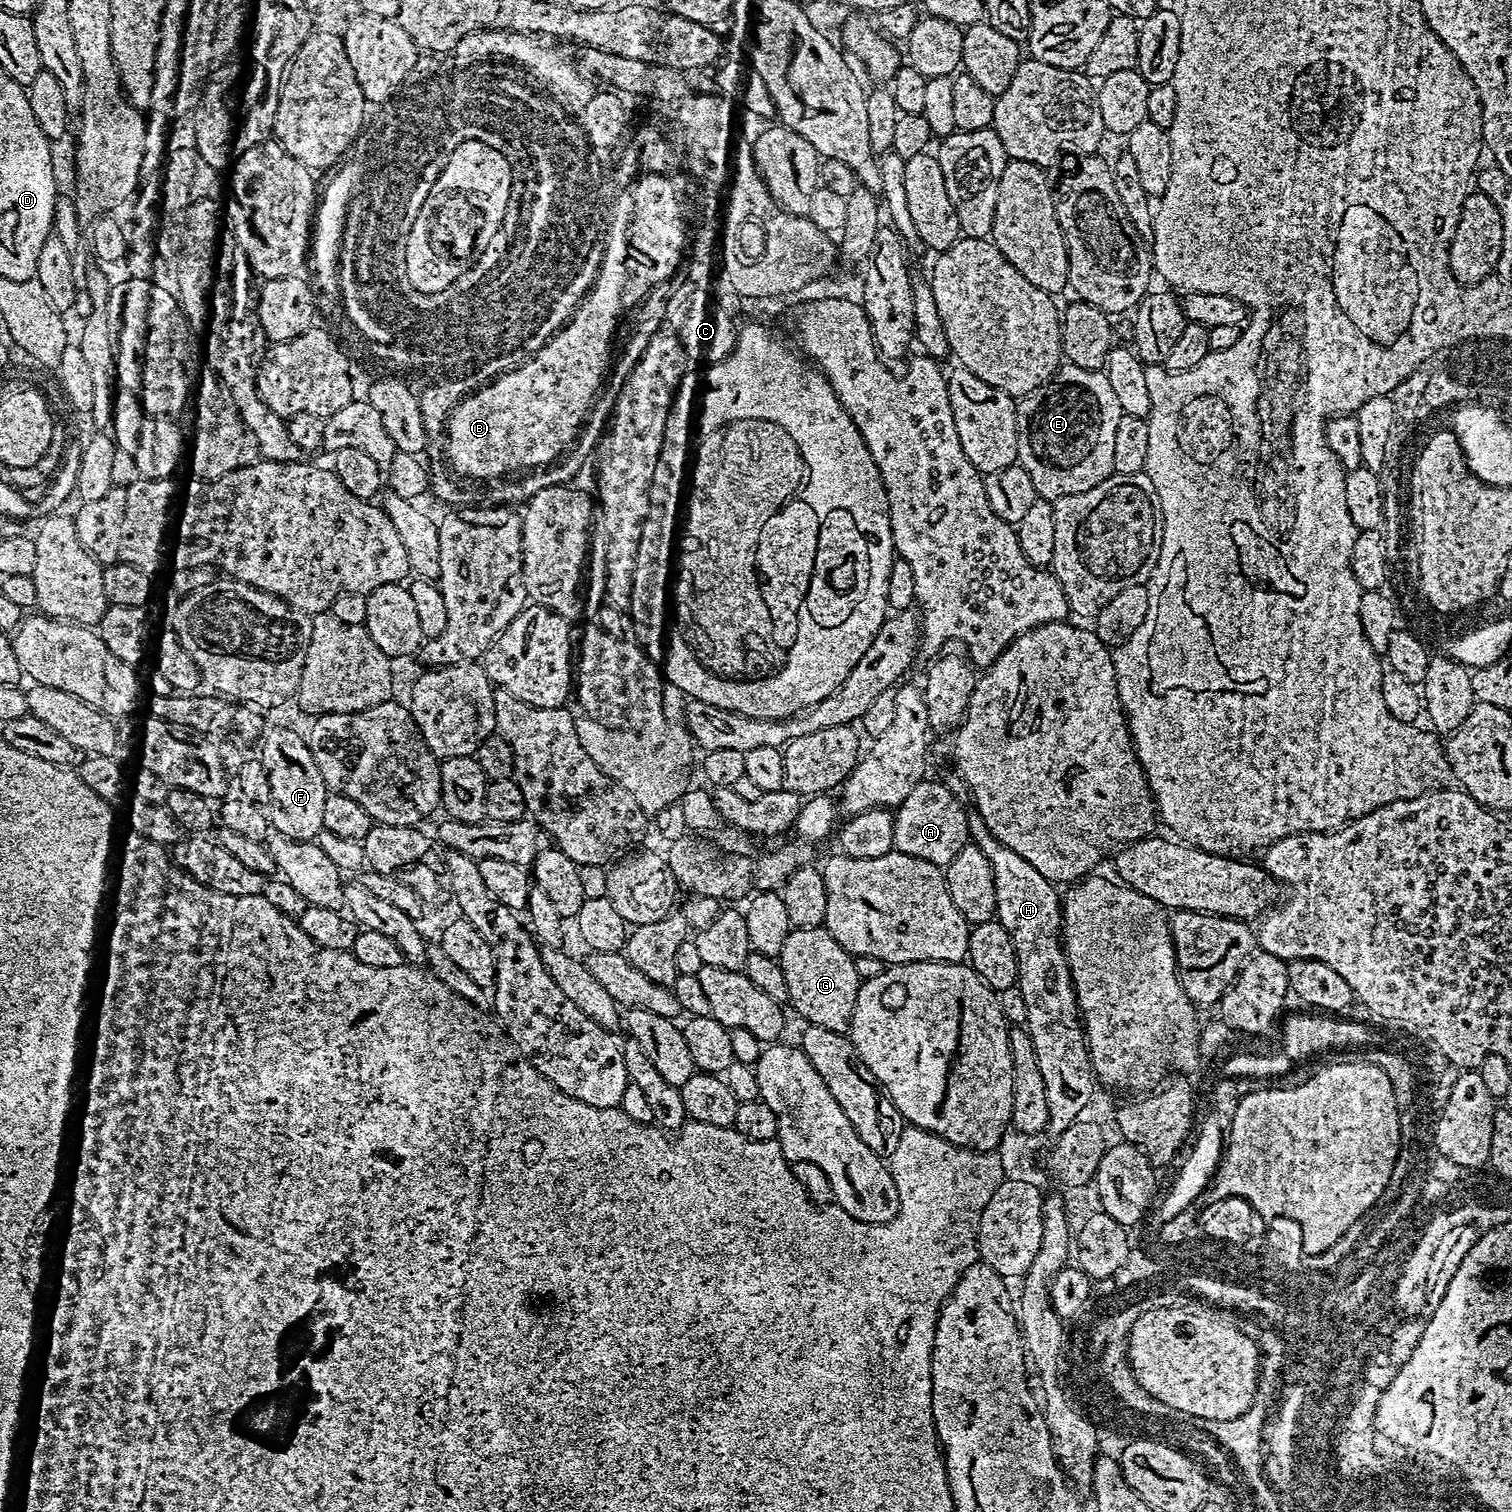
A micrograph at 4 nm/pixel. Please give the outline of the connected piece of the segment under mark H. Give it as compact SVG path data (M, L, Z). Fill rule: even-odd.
M976 811L968 812L968 835L971 843L977 844L986 854L990 862L990 870L994 874L994 902L996 903L995 919L1010 934L1010 942L1014 942L1014 954L1018 962L1018 993L1024 999L1024 1029L1032 1044L1038 1061L1038 1070L1042 1073L1042 1080L1046 1089L1046 1104L1049 1125L1057 1126L1057 1131L1064 1131L1076 1119L1079 1119L1086 1104L1092 1098L1096 1082L1091 1068L1087 1041L1084 1039L1082 1013L1076 1005L1076 988L1072 985L1072 972L1068 969L1068 957L1064 954L1062 943L1062 896L1057 885L1042 878L1026 858L1021 858L1010 850L982 822Z

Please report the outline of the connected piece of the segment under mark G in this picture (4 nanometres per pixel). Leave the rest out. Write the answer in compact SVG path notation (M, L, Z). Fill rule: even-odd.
M792 928L778 957L789 991L787 1003L814 1026L847 1033L852 1026L854 1002L862 983L857 961L830 935L827 928Z

